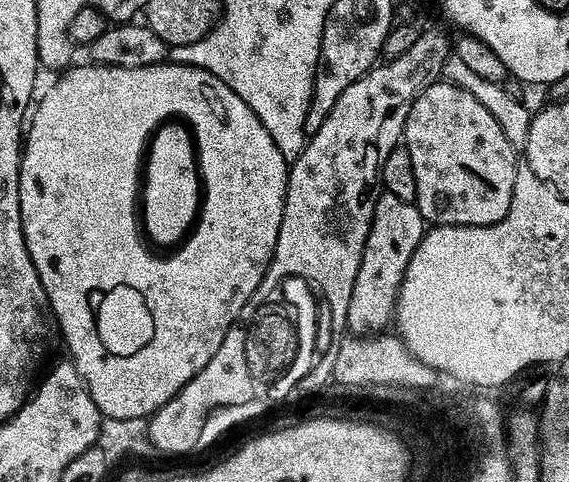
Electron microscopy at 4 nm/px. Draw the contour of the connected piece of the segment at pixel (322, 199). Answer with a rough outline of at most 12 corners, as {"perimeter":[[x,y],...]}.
{"perimeter":[[428,30],[349,85],[301,157],[267,273],[357,285],[385,161],[444,78]]}

